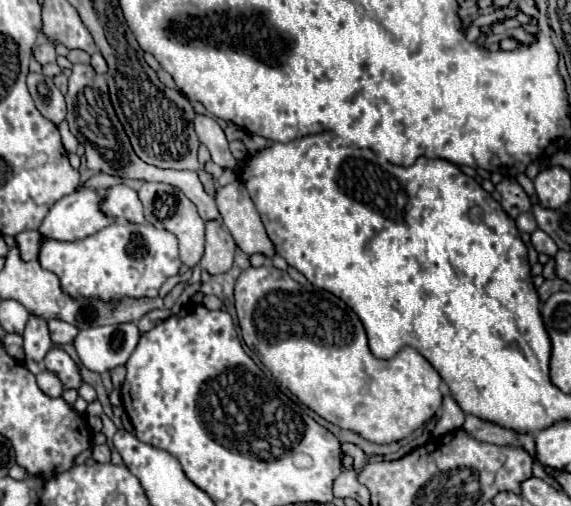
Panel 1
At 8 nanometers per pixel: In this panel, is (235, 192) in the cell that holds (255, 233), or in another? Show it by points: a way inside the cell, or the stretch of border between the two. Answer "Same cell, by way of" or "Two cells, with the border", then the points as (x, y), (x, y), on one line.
Same cell, by way of (241, 214)

